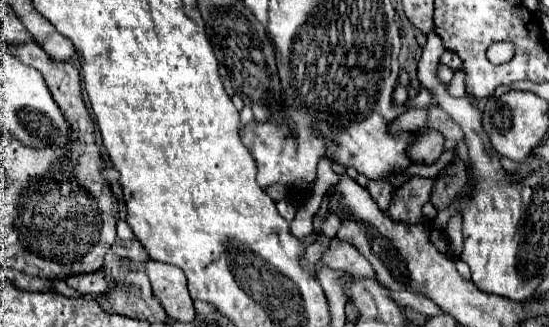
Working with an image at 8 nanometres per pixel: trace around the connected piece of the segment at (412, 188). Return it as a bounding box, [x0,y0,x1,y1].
[387,177,435,225]

